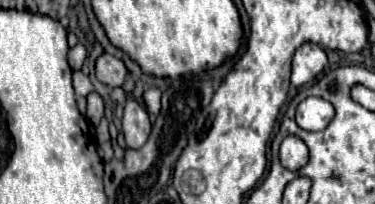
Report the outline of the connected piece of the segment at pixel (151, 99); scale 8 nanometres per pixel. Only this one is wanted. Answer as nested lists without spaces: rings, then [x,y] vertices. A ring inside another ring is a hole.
[[[154,87],[144,92],[143,101],[150,114],[158,115],[161,110],[161,91]]]

